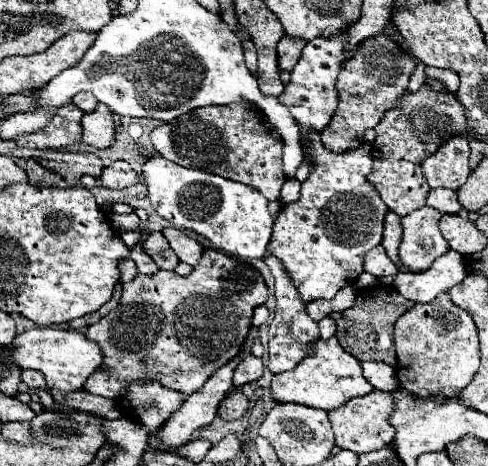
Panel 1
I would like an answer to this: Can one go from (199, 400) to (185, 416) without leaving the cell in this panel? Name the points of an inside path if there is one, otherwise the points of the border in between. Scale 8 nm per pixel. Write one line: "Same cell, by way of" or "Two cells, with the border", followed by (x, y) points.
Same cell, by way of (193, 408)

